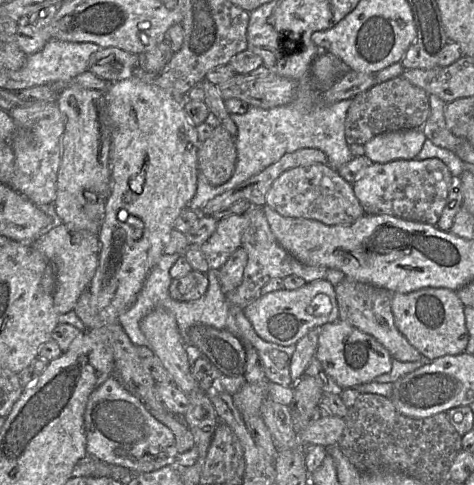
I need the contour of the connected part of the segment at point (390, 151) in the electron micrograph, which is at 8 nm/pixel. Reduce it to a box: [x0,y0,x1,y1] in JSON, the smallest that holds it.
[363,129,426,164]

